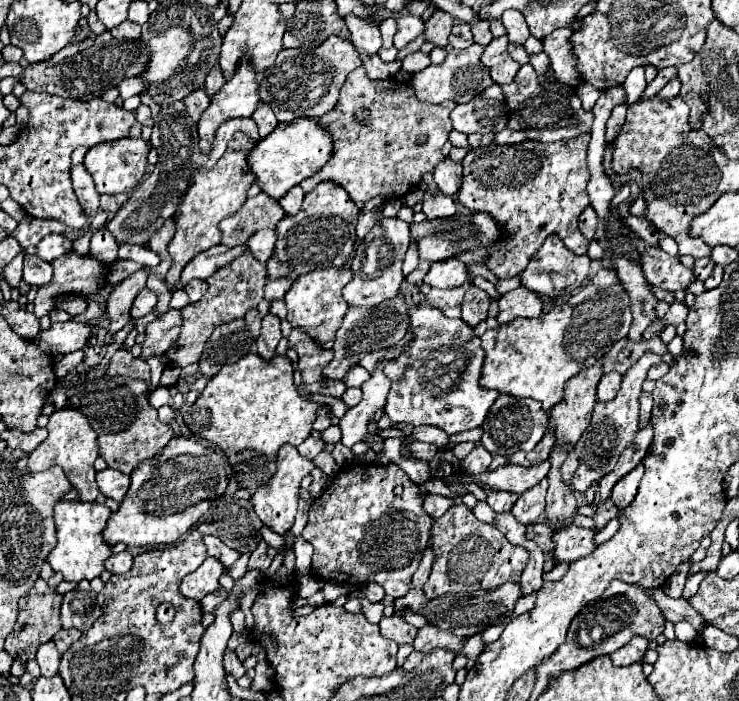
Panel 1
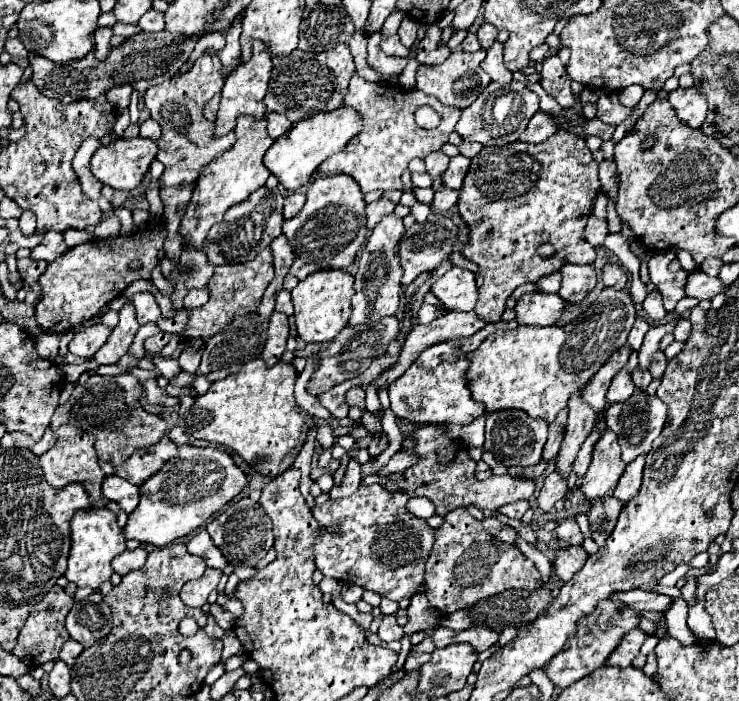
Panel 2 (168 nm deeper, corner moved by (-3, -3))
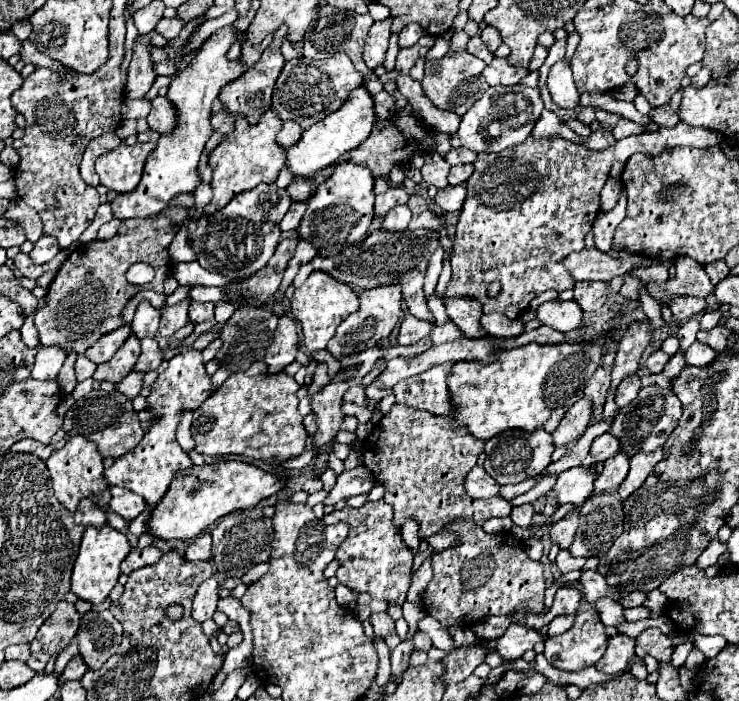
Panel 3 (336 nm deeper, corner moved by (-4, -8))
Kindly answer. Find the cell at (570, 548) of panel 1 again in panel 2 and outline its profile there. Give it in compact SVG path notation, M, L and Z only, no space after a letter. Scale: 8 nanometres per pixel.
M564 519L558 527L556 527L556 535L562 541L568 541L572 545L582 545L582 533L580 527L574 519Z

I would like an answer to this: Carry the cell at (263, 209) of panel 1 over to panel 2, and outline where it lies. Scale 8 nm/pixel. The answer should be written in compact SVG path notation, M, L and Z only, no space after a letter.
M266 185L254 191L246 201L236 203L224 213L224 219L208 231L208 241L204 245L204 253L208 263L212 265L228 265L228 263L248 263L252 261L264 247L272 243L278 235L282 235L282 203L284 195L280 189L268 189Z

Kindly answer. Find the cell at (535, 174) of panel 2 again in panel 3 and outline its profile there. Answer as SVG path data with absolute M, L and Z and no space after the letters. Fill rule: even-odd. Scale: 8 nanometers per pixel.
M685 122L675 124L673 128L657 128L653 132L643 132L637 136L627 136L617 140L615 146L607 150L587 150L581 144L563 140L559 136L547 136L535 140L529 136L523 144L513 148L505 148L505 152L477 156L473 162L475 172L467 180L467 198L459 214L457 234L453 240L451 252L452 276L444 298L473 296L483 304L483 312L501 312L507 318L515 320L523 310L527 310L529 302L545 290L567 290L573 288L575 280L563 268L561 260L577 250L583 250L585 236L589 234L597 214L599 214L599 192L609 176L609 170L615 160L627 160L629 156L643 152L647 156L657 156L665 148L675 146L695 146L707 148L719 144L719 132L687 126ZM491 282L501 282L501 292L497 296L489 296L487 288Z

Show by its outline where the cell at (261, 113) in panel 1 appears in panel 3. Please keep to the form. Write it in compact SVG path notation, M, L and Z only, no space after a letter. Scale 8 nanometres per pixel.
M285 120L281 132L277 134L277 144L283 146L283 148L289 148L301 138L301 132L303 130L301 130L301 126L295 120Z

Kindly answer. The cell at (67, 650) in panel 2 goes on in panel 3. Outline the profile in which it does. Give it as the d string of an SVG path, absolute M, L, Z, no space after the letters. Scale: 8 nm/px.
M77 654L77 656L73 656L73 658L69 660L67 668L65 668L63 674L61 674L61 680L63 680L63 682L65 682L65 680L79 680L79 678L85 674L85 670L87 670L87 664L85 664L85 660L81 660L81 654Z

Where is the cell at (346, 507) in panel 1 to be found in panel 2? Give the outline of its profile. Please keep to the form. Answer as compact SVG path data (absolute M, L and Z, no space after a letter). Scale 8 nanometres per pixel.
M380 483L374 485L360 485L360 489L342 499L330 499L320 507L314 507L314 517L324 529L340 527L338 535L322 533L318 541L314 543L314 557L316 567L326 575L334 577L346 585L360 585L368 591L378 593L380 597L388 597L392 601L400 601L406 595L414 595L418 585L424 581L424 563L428 559L428 551L432 549L434 529L428 527L424 519L418 519L406 511L408 495L392 495L390 491L384 491Z

